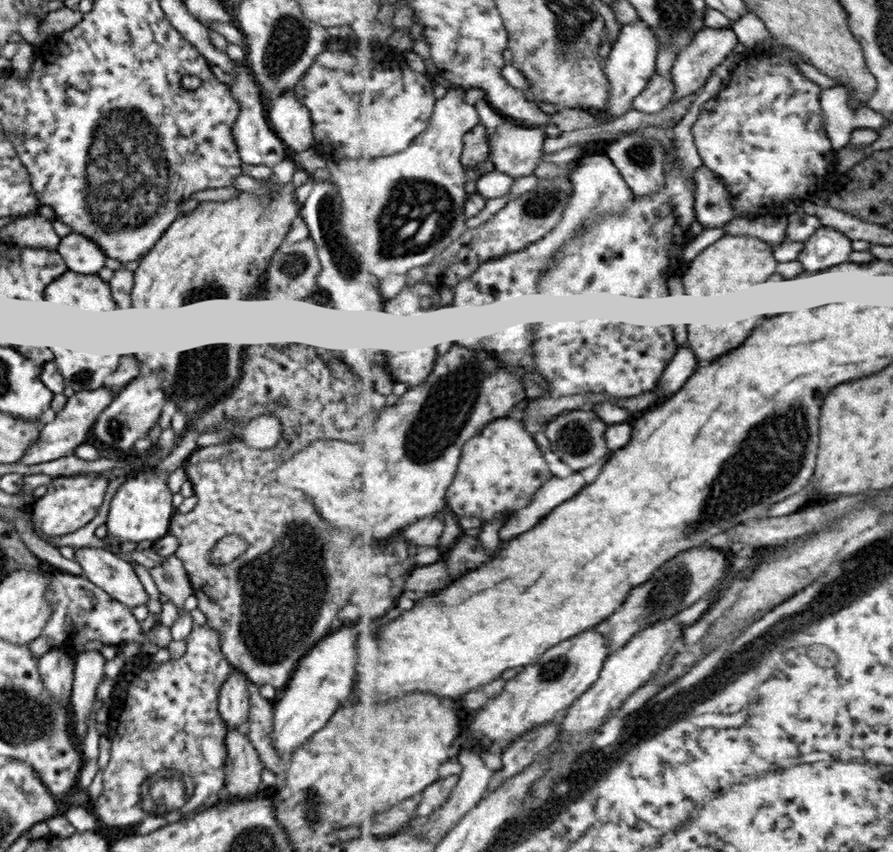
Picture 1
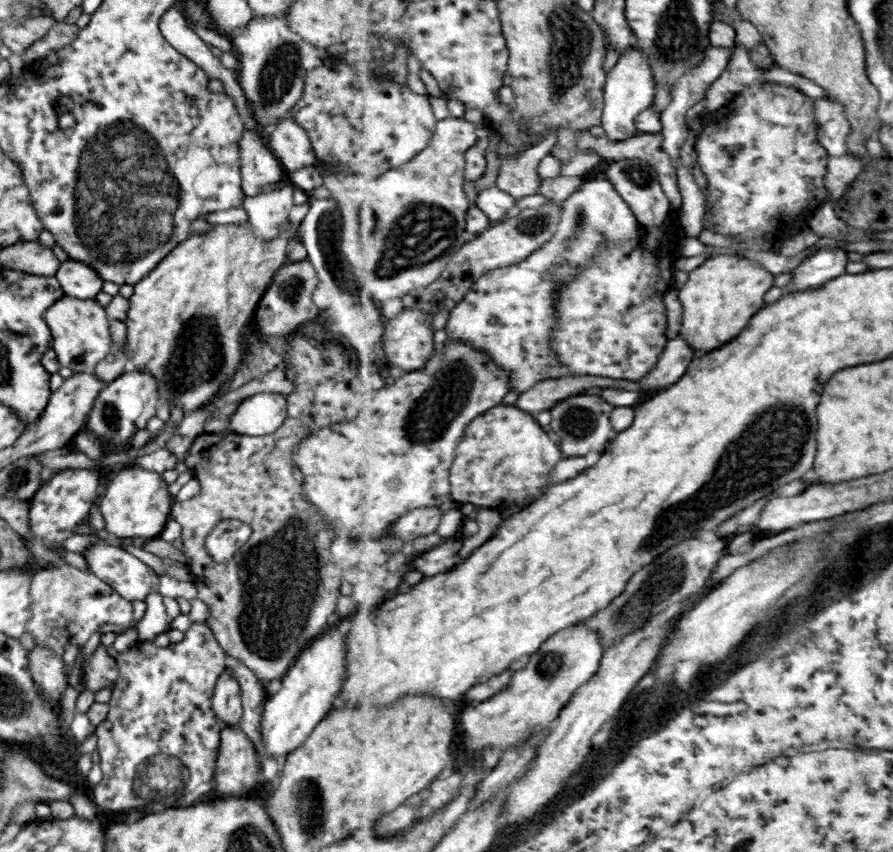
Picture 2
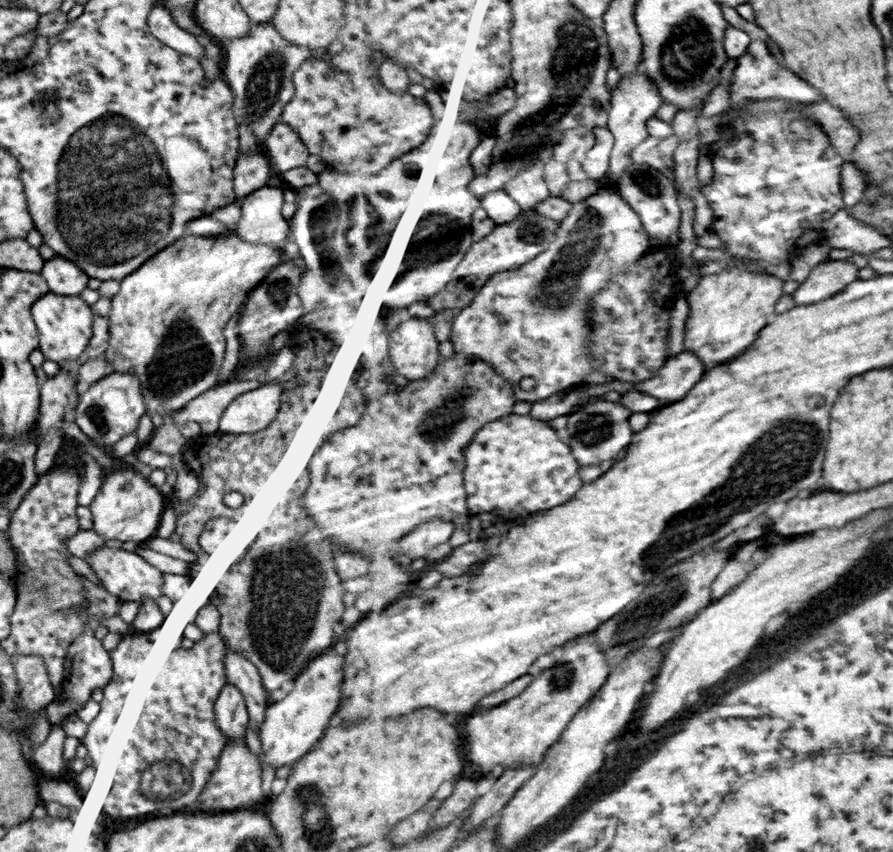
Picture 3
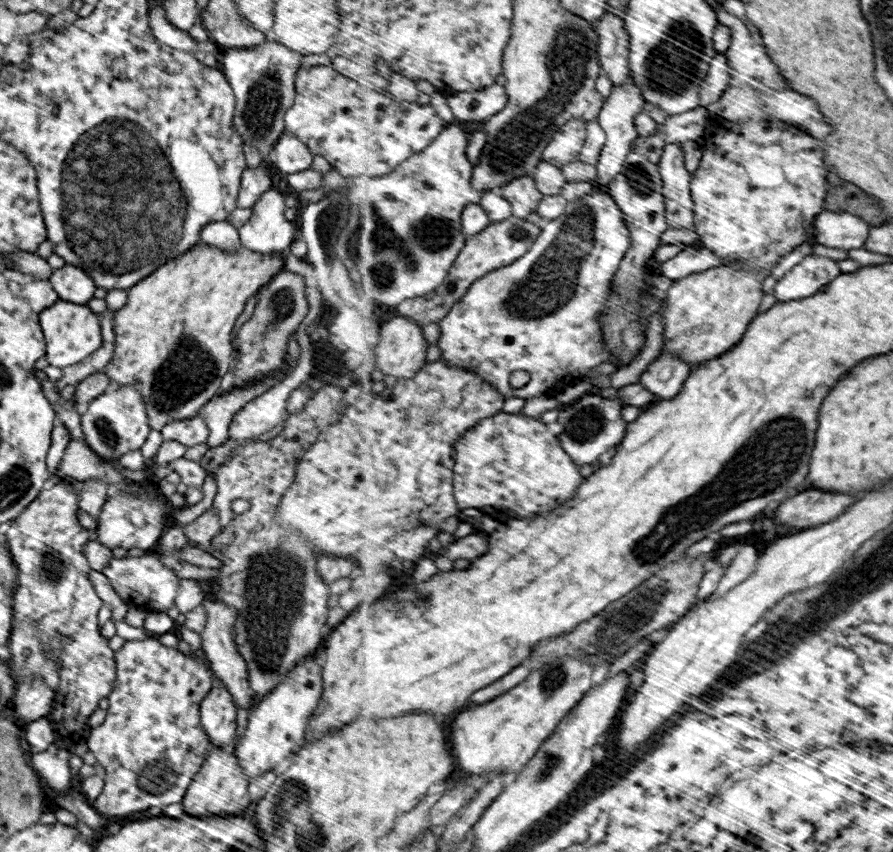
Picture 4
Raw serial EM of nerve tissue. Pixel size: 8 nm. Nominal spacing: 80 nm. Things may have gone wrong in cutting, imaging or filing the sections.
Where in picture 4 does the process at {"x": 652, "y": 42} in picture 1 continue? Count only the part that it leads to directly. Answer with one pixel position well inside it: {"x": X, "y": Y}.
{"x": 618, "y": 116}

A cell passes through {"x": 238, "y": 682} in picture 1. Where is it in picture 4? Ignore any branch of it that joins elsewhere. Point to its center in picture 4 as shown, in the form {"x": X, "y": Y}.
{"x": 217, "y": 712}

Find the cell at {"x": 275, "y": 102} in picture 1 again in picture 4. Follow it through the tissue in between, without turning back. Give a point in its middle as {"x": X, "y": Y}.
{"x": 290, "y": 156}

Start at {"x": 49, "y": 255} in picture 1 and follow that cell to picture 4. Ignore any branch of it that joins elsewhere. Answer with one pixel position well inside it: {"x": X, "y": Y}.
{"x": 6, "y": 313}

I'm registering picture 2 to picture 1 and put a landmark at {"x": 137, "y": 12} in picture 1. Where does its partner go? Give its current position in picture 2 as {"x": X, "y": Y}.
{"x": 138, "y": 31}

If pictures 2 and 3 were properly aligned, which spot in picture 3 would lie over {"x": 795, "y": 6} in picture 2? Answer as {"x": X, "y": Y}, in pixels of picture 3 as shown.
{"x": 811, "y": 14}

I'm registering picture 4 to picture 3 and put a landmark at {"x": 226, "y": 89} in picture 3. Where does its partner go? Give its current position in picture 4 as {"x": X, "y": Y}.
{"x": 232, "y": 92}

